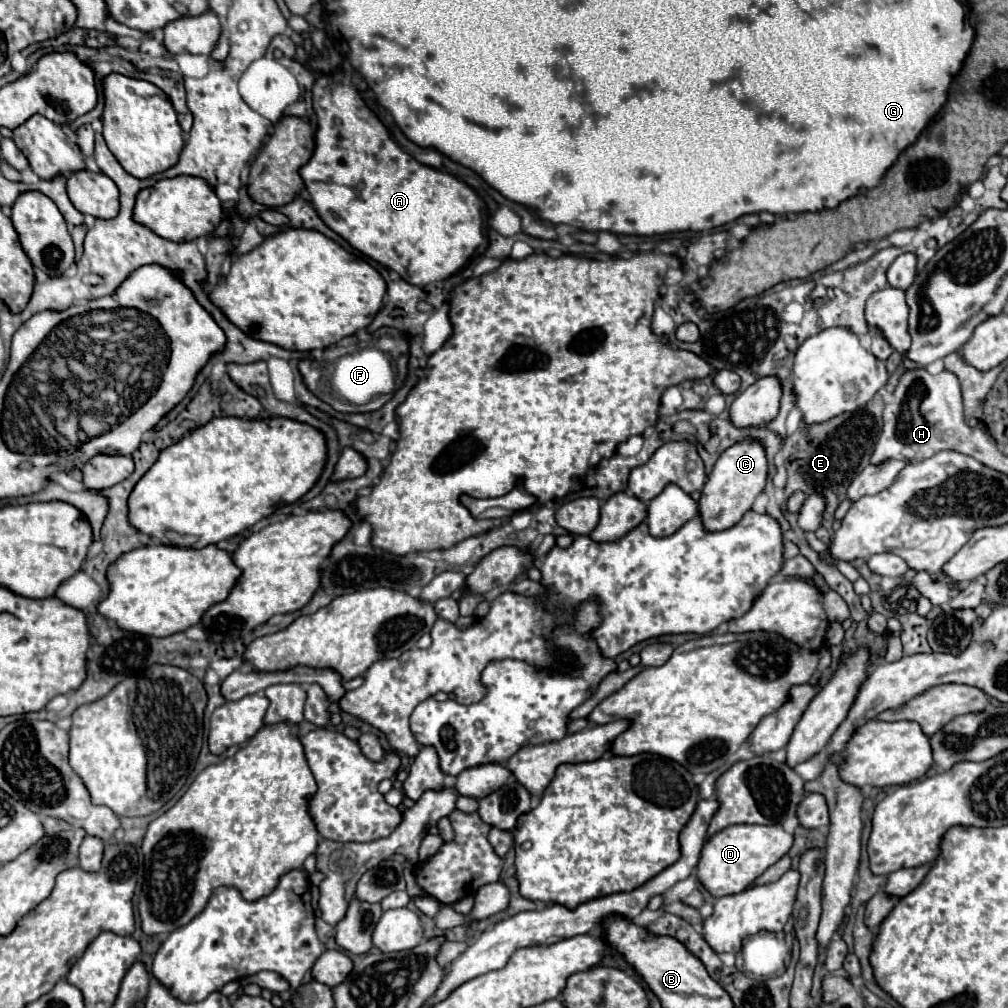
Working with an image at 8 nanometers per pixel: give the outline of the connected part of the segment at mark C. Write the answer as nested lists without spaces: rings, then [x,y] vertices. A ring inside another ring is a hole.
[[[743,439],[735,443],[733,447],[725,449],[721,457],[717,459],[709,481],[705,483],[699,499],[699,515],[703,519],[705,529],[709,531],[723,531],[733,527],[735,523],[741,521],[745,511],[751,509],[755,497],[763,491],[765,481],[767,481],[767,451],[761,441],[757,439]]]

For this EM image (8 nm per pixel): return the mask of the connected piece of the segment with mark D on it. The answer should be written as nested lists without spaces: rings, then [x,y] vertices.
[[[729,825],[705,841],[697,865],[697,877],[713,897],[741,893],[765,869],[777,863],[791,845],[793,835],[789,835],[781,825]]]

